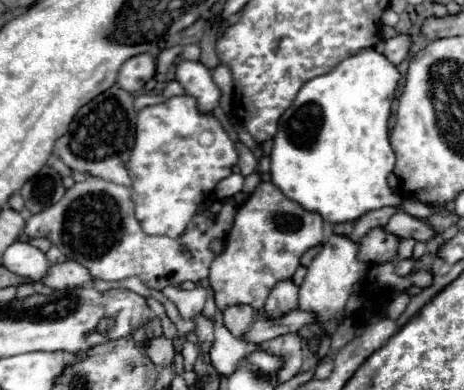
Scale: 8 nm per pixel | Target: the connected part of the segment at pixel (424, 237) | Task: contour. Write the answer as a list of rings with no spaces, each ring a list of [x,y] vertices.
[[[397,212],[395,216],[391,216],[391,220],[385,226],[387,230],[391,230],[393,234],[401,236],[401,238],[417,238],[419,242],[429,242],[435,236],[435,228],[429,226],[425,220],[413,218],[405,212]]]

